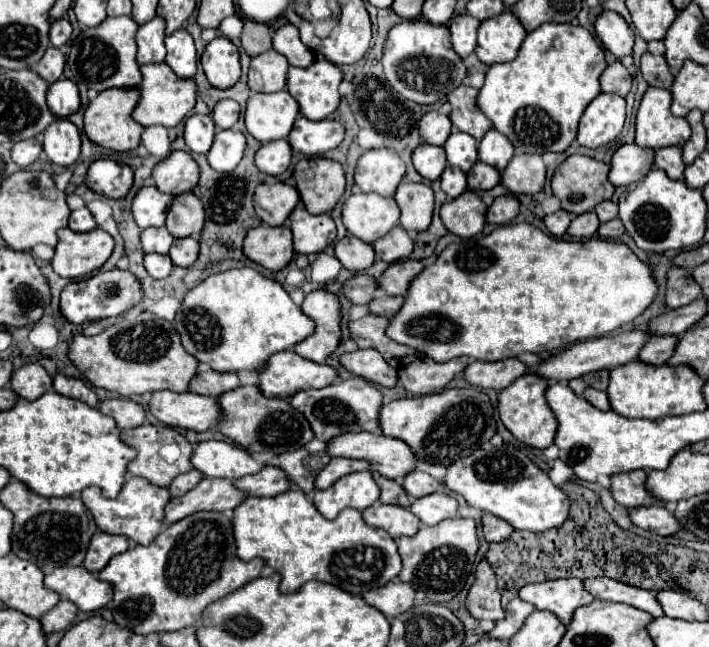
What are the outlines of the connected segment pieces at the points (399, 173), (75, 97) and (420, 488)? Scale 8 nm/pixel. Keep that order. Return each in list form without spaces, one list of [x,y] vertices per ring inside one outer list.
[[[374,148],[358,158],[354,182],[362,192],[392,196],[402,182],[404,172],[404,162],[392,148]]]
[[[60,78],[58,82],[48,86],[46,102],[48,102],[48,108],[54,116],[66,118],[66,116],[74,114],[80,108],[78,86],[68,78]]]
[[[414,470],[410,472],[404,482],[402,482],[404,490],[412,496],[412,498],[422,498],[422,496],[428,496],[428,494],[434,494],[442,488],[442,484],[438,480],[434,480],[430,474],[426,472],[420,472],[420,470]]]

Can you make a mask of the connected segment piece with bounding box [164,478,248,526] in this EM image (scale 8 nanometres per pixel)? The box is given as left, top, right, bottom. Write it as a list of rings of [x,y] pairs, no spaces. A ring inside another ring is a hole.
[[[202,478],[200,484],[194,490],[190,490],[190,494],[184,494],[182,498],[172,498],[168,502],[164,524],[170,526],[180,518],[186,518],[200,510],[214,510],[214,512],[234,510],[246,498],[248,494],[238,490],[230,480]]]

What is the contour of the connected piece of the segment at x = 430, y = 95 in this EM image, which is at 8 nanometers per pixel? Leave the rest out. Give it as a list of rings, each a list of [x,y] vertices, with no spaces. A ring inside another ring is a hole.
[[[404,20],[388,32],[382,66],[390,86],[394,86],[394,90],[398,90],[404,98],[418,104],[434,104],[444,100],[462,84],[466,76],[462,58],[452,50],[448,28],[434,26],[424,20]]]

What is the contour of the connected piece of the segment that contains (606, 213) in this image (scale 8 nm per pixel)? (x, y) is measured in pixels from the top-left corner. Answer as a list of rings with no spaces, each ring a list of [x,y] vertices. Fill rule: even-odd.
[[[606,200],[606,202],[600,202],[596,208],[594,208],[596,216],[600,222],[608,222],[612,218],[618,216],[618,206],[612,202],[612,200]]]

